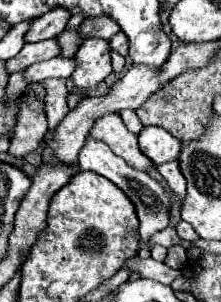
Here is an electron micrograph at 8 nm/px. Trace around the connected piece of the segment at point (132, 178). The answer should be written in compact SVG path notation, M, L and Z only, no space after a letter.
M86 136L86 142L84 142L84 148L80 150L80 158L78 158L78 164L80 164L80 170L92 170L104 178L108 178L110 182L114 182L134 204L136 208L136 214L138 214L138 220L140 220L140 228L138 228L138 234L140 234L140 250L138 250L138 258L144 260L144 258L150 258L150 238L164 230L168 226L168 206L170 206L170 198L164 194L162 186L146 172L138 172L134 168L130 168L120 156L116 156L104 142L92 138L92 136Z

